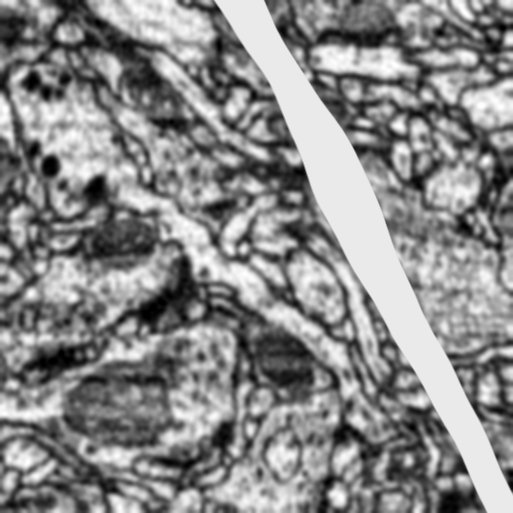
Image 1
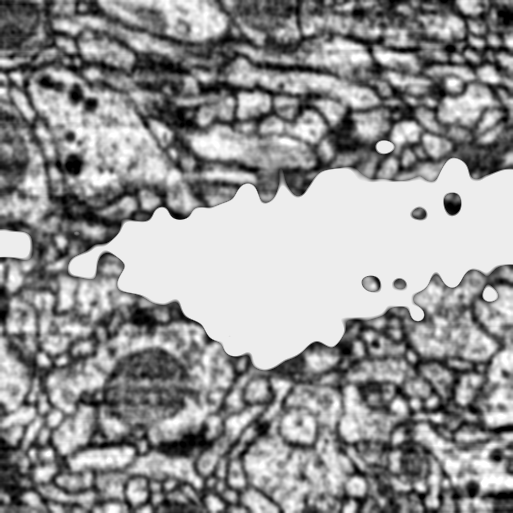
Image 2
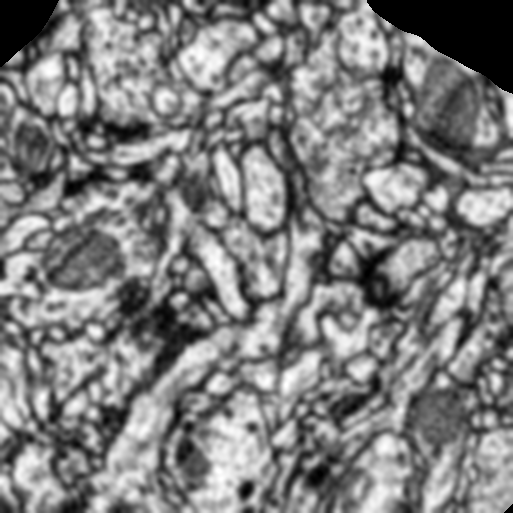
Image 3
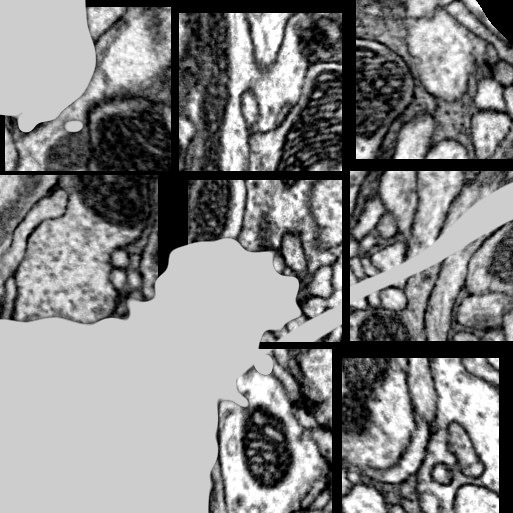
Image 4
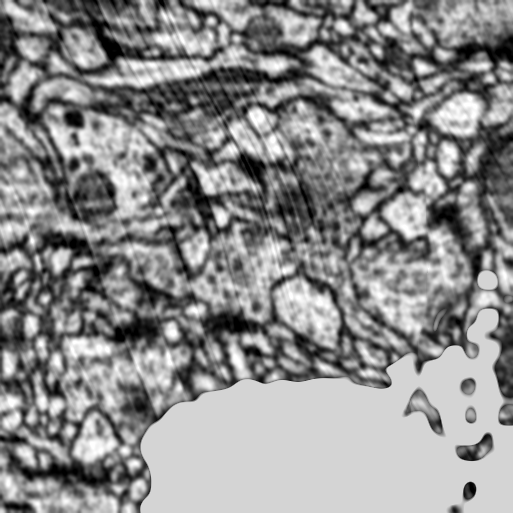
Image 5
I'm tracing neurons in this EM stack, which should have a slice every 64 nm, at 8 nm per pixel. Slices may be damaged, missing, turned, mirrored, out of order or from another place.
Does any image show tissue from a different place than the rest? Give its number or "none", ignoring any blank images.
4

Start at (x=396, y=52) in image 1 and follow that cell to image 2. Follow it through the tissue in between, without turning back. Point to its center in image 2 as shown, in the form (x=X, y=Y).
(x=333, y=54)

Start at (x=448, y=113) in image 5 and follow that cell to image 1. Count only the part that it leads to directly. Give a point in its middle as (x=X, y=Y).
(x=498, y=107)

